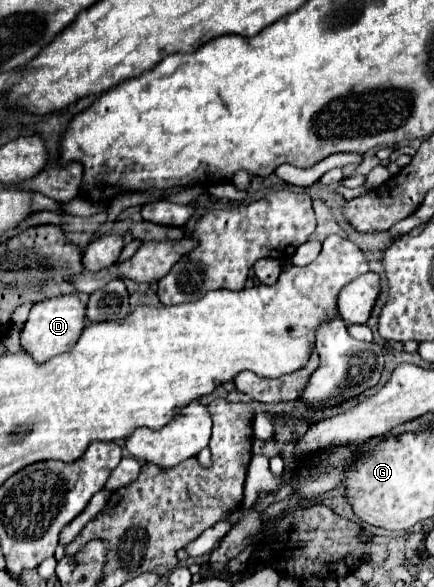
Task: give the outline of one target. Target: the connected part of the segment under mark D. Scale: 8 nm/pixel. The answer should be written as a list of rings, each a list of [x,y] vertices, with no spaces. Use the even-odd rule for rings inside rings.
[[[65,294],[51,300],[43,300],[31,308],[29,320],[21,330],[21,350],[31,354],[37,364],[45,364],[45,360],[61,352],[69,352],[79,340],[83,328],[85,328],[85,304],[81,302],[79,294]]]

